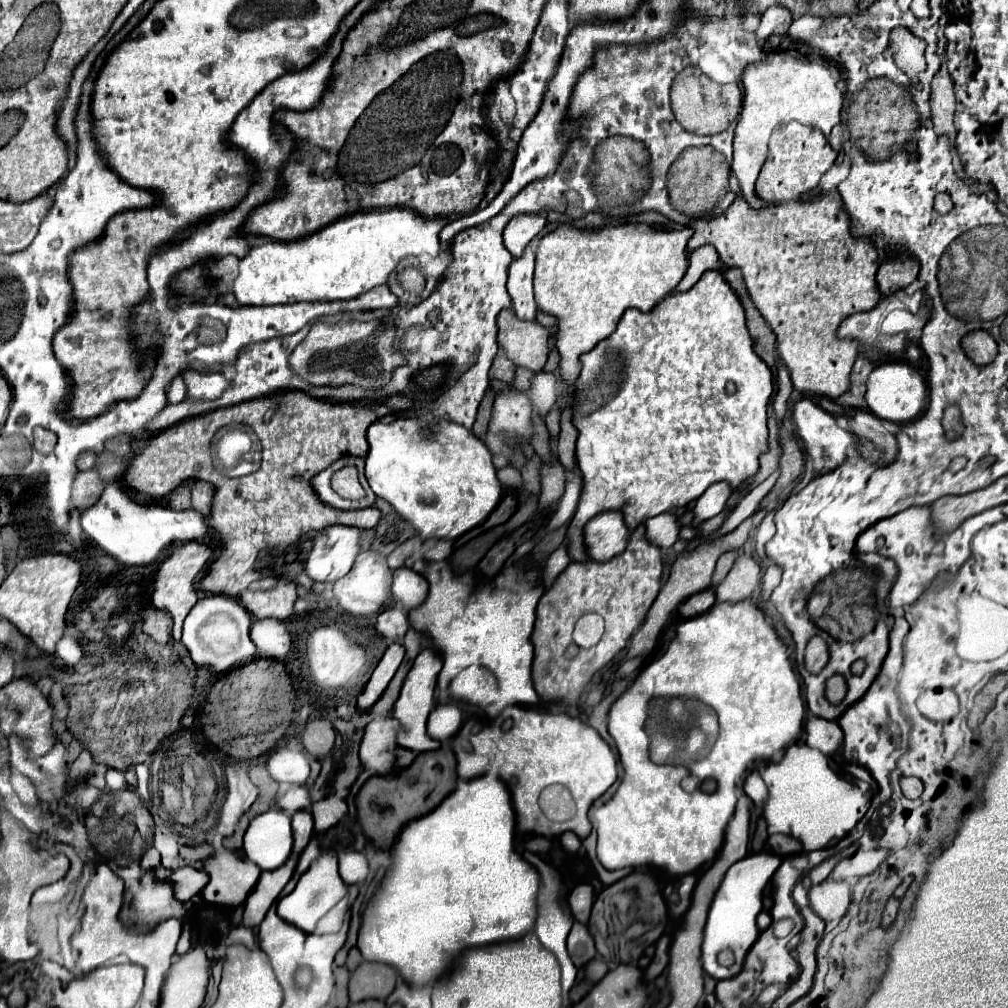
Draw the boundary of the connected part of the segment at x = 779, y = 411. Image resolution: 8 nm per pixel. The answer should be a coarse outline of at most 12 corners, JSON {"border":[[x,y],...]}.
{"border":[[783,362],[777,366],[777,394],[773,400],[779,424],[785,418],[793,382]]}

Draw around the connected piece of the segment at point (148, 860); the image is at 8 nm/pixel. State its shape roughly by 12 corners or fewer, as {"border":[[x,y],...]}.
{"border":[[147,850],[141,858],[143,870],[155,870],[161,864],[157,850]]}

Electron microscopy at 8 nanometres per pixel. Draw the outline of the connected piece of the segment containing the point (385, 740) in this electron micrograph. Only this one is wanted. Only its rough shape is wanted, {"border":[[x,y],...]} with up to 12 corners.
{"border":[[389,714],[365,726],[361,764],[371,774],[395,766],[395,732]]}

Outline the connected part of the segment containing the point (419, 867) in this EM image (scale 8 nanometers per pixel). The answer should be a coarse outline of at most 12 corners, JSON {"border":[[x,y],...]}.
{"border":[[501,778],[405,826],[357,948],[409,984],[533,932]]}

